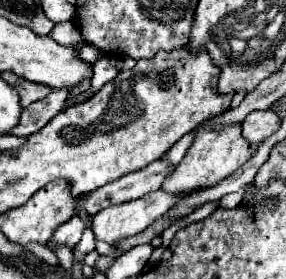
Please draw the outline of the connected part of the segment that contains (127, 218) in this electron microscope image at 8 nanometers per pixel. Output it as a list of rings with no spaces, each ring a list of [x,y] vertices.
[[[154,191],[128,203],[110,205],[92,215],[92,231],[98,241],[118,243],[124,237],[132,237],[144,231],[152,221],[162,217],[180,199],[182,195]]]

